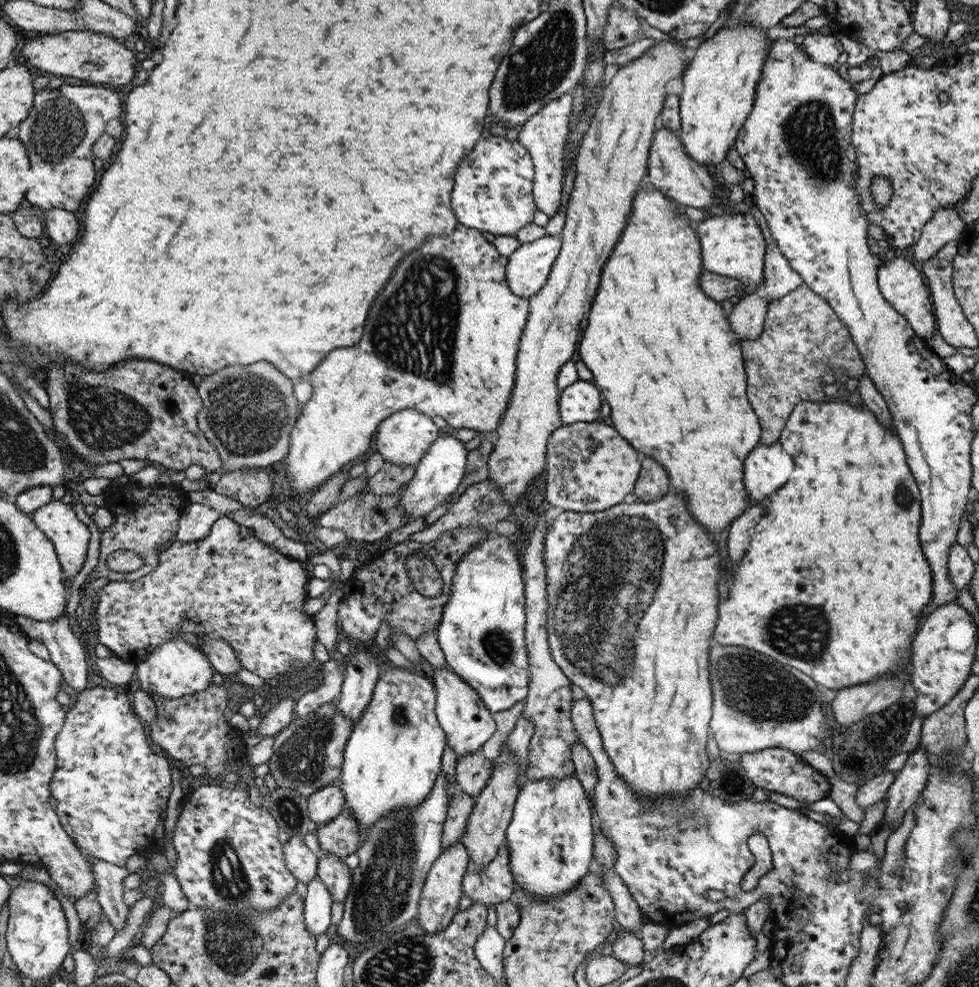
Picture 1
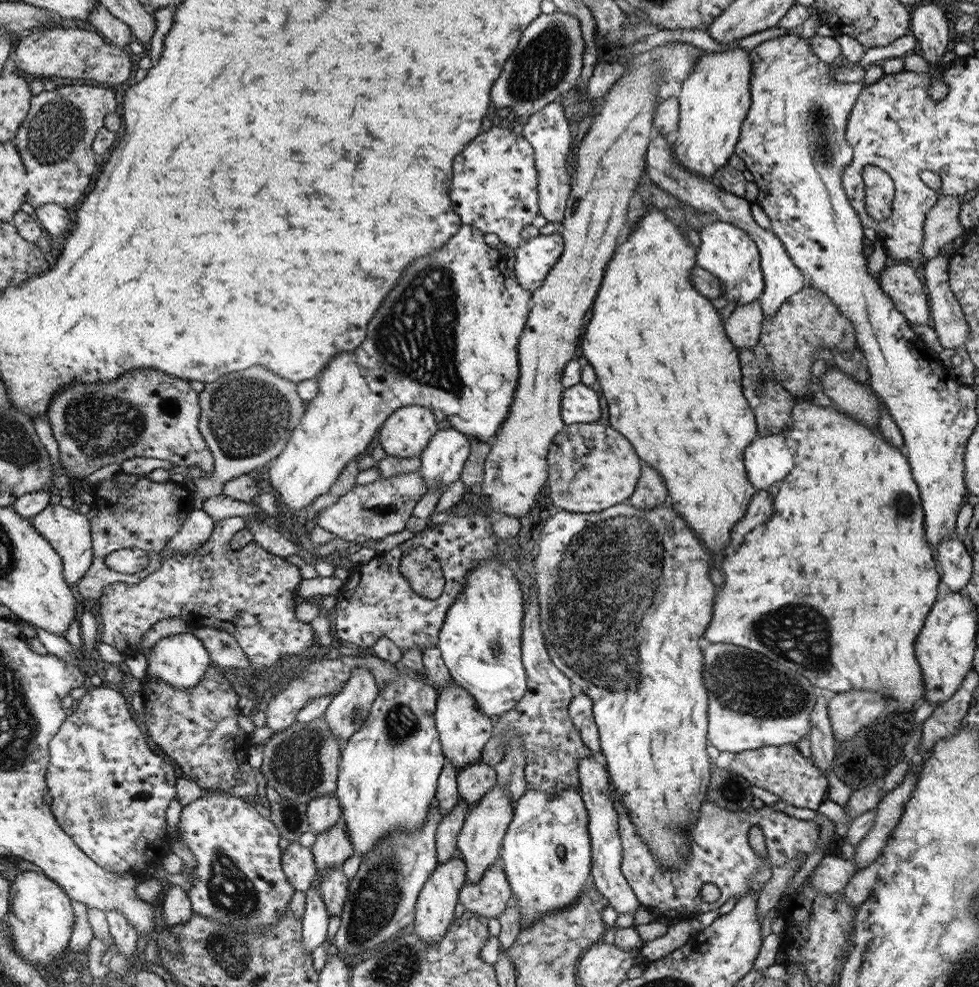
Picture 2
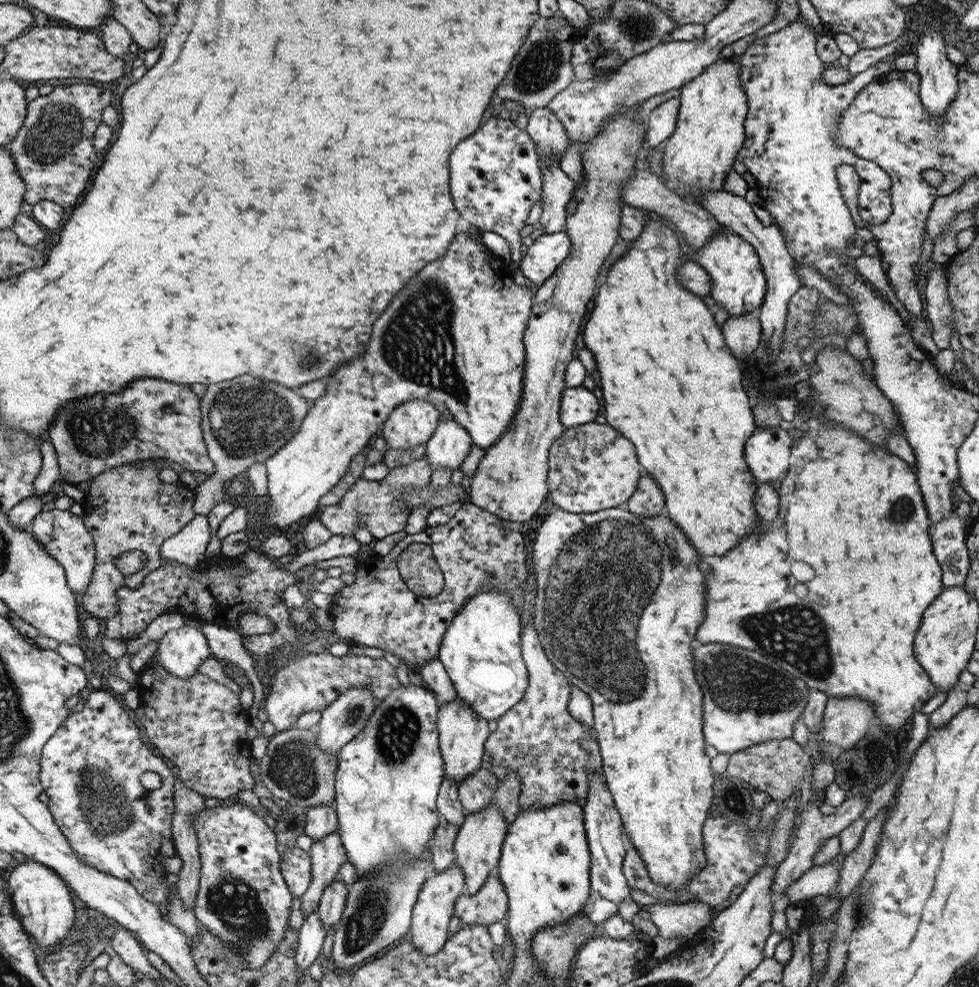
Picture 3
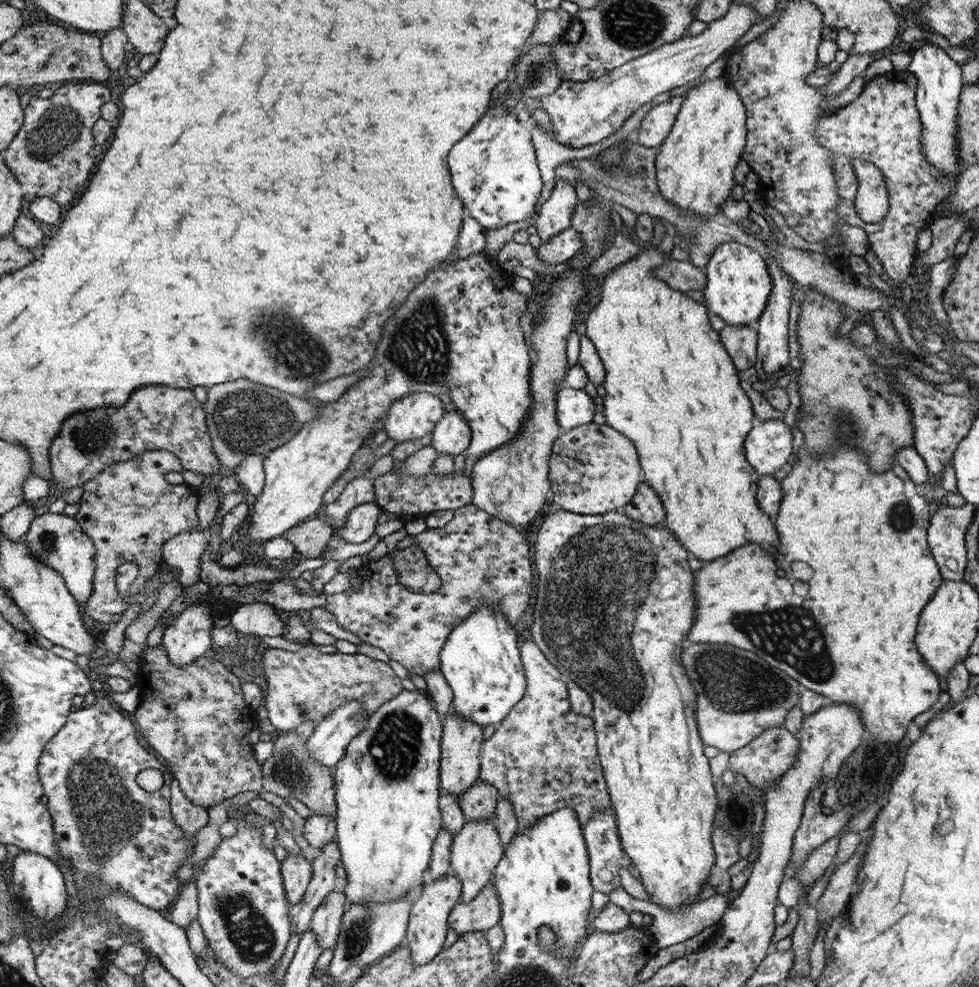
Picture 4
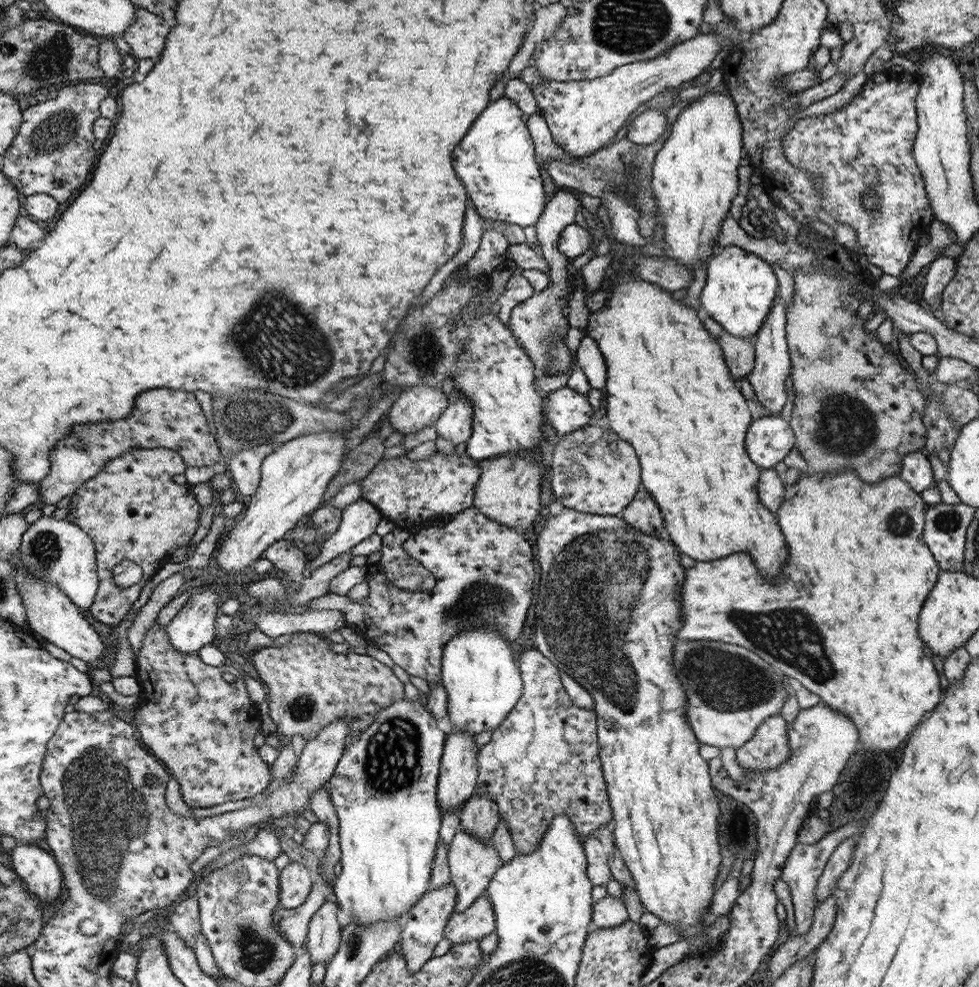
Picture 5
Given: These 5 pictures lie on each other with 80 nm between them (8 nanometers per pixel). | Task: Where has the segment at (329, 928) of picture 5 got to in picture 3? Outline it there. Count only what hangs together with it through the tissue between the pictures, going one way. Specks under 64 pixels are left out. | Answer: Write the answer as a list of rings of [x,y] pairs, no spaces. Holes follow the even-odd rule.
[[[340,875],[336,876],[336,880],[332,881],[322,893],[322,898],[318,906],[318,916],[328,930],[331,926],[335,926],[342,919],[343,911],[347,902],[347,890],[345,883],[340,880]]]

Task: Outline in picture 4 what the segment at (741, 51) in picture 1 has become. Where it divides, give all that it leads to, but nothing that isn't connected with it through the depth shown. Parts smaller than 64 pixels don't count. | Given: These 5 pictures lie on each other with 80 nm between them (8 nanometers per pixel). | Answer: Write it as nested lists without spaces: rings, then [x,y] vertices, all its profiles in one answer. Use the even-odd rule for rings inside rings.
[[[724,74],[692,87],[655,158],[663,198],[693,215],[712,217],[720,213],[720,205],[732,192],[734,168],[745,149],[746,119],[744,101]]]

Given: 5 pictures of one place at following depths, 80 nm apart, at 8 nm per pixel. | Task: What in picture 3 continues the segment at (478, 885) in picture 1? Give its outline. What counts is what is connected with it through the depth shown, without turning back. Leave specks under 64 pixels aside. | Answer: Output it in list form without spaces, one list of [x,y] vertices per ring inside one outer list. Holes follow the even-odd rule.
[[[499,876],[487,878],[483,888],[474,896],[460,896],[454,915],[463,923],[490,925],[503,922],[508,912],[508,895]]]

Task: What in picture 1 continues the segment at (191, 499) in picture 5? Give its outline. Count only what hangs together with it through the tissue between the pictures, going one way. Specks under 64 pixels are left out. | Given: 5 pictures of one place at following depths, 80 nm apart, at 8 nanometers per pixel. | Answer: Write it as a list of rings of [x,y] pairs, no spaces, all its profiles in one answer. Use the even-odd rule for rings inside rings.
[[[129,478],[124,485],[120,487],[119,481],[112,481],[111,492],[105,496],[105,506],[114,516],[114,522],[111,527],[100,531],[100,555],[98,565],[91,572],[88,580],[91,580],[82,588],[90,594],[92,592],[90,584],[98,578],[105,577],[108,581],[136,581],[144,578],[146,574],[152,573],[158,566],[158,554],[154,550],[162,549],[166,542],[173,542],[174,536],[179,530],[179,518],[183,508],[190,503],[188,493],[178,485],[149,485],[143,486],[137,484]],[[115,550],[133,550],[142,560],[142,568],[134,572],[113,572],[108,568],[107,558]]]

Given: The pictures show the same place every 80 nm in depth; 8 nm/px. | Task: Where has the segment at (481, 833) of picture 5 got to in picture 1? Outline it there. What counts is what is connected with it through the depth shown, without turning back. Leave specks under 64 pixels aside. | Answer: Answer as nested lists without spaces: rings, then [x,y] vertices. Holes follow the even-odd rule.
[[[478,750],[476,753],[464,755],[457,759],[455,780],[462,792],[477,799],[487,788],[494,773],[495,767],[492,762],[486,758],[481,750]]]

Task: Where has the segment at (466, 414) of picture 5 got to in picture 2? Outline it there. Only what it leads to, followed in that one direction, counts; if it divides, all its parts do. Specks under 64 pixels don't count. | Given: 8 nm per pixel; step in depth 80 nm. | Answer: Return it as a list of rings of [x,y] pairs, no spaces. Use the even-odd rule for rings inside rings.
[[[452,426],[438,430],[438,433],[432,437],[420,456],[421,467],[419,472],[421,472],[421,477],[427,486],[426,496],[430,493],[433,494],[437,486],[443,486],[443,490],[446,491],[452,482],[456,482],[462,474],[462,468],[464,468],[464,462],[468,456],[470,456],[470,440],[462,431],[458,431]]]

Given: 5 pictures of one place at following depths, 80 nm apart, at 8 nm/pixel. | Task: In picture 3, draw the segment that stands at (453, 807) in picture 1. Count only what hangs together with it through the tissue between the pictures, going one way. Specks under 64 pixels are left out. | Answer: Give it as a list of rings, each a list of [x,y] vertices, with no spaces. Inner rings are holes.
[[[440,820],[440,826],[436,828],[436,834],[430,842],[430,851],[433,854],[431,859],[435,864],[435,872],[442,872],[446,867],[455,862],[456,853],[454,852],[454,842],[458,835],[458,826],[451,822]]]

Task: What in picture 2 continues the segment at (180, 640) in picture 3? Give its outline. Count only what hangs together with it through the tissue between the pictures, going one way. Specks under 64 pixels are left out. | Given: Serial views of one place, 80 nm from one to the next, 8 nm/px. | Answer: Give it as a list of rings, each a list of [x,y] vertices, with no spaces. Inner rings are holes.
[[[188,631],[158,640],[152,652],[147,654],[147,665],[149,667],[144,677],[147,675],[162,678],[164,682],[171,683],[171,686],[175,688],[192,688],[206,676],[208,667],[211,665],[211,658],[202,641]]]

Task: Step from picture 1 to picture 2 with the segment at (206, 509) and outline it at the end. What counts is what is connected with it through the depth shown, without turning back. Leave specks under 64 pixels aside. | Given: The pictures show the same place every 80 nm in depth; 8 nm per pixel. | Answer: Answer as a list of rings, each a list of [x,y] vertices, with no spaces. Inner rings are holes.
[[[204,509],[192,510],[183,528],[168,543],[168,553],[191,553],[201,547],[213,533],[215,521]]]

